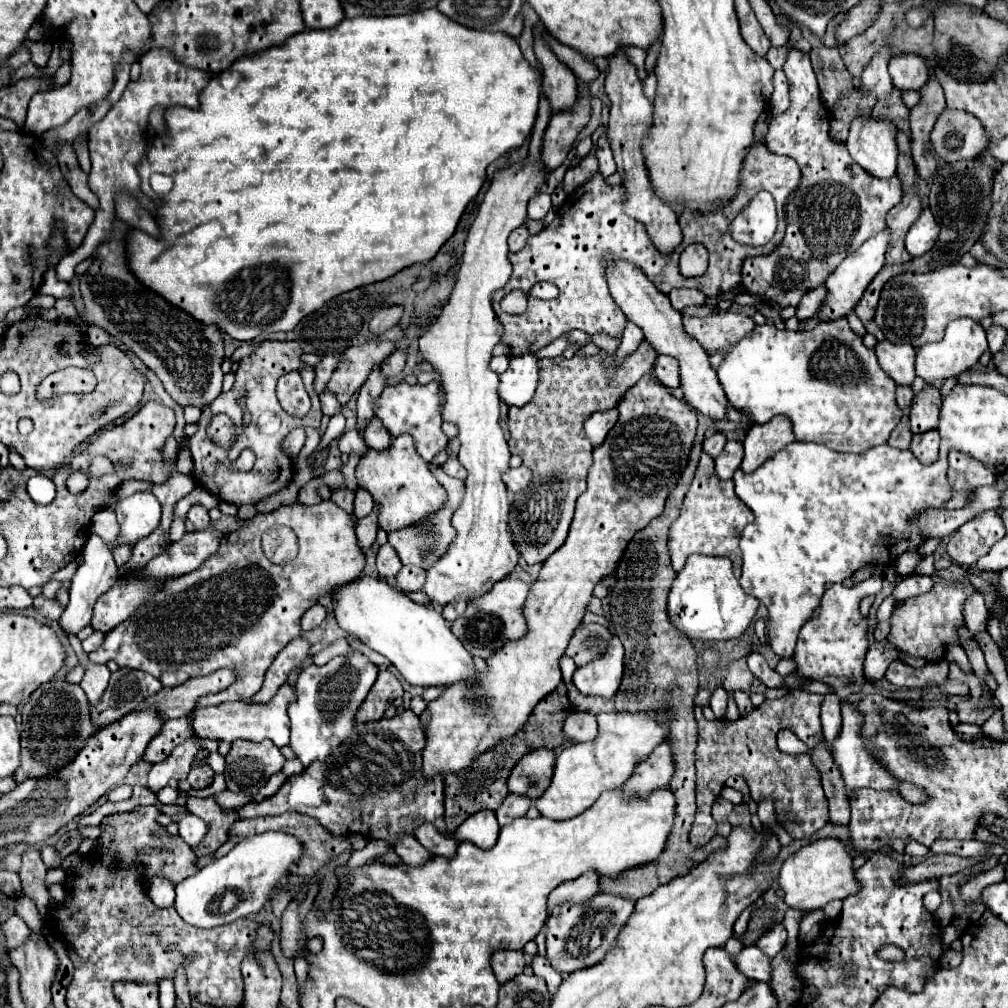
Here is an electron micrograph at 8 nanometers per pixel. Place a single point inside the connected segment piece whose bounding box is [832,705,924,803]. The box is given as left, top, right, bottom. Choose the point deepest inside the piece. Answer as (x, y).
(859, 770)

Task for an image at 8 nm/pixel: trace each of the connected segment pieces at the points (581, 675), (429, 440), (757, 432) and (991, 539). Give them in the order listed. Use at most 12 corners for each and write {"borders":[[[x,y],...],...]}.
{"borders":[[[612,639],[608,653],[578,667],[582,695],[612,699],[624,671],[624,649]],[[436,381],[384,387],[374,413],[426,461],[448,443]],[[788,417],[752,425],[744,439],[744,473],[756,471],[794,441]],[[984,511],[950,535],[948,555],[972,565],[1004,535]]]}

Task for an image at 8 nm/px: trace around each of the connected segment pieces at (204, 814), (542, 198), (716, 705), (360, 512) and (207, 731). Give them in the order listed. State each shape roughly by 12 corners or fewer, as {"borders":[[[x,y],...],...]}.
{"borders":[[[188,797],[186,809],[208,823],[196,847],[198,857],[214,853],[230,837],[236,809]],[[548,193],[528,203],[528,219],[542,219],[552,207]],[[724,687],[714,689],[710,709],[716,719],[724,719],[728,693]],[[364,489],[356,491],[354,515],[366,517],[374,507],[374,499]],[[292,685],[268,703],[196,709],[196,737],[288,745]]]}

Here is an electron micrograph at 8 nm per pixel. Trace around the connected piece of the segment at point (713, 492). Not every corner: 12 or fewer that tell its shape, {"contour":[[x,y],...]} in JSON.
{"contour":[[702,453],[672,523],[680,571],[692,553],[730,557],[740,577],[742,529],[754,519]]}

